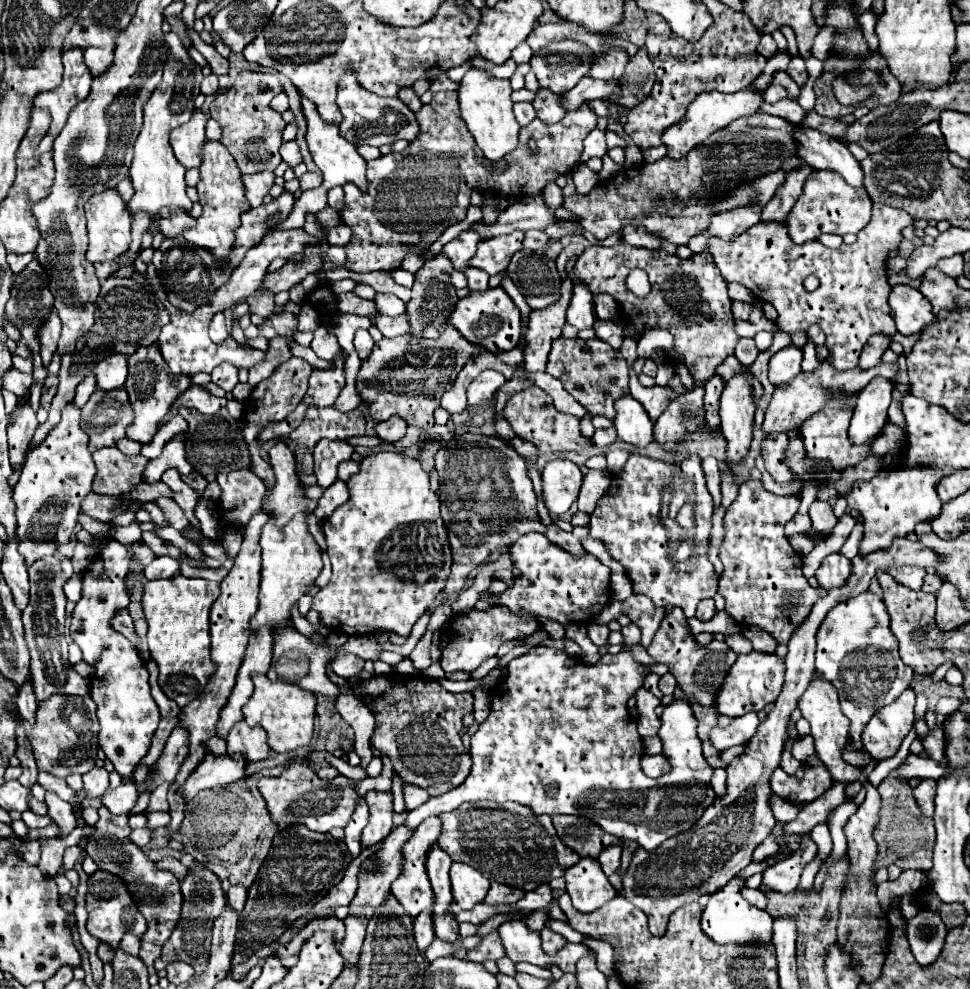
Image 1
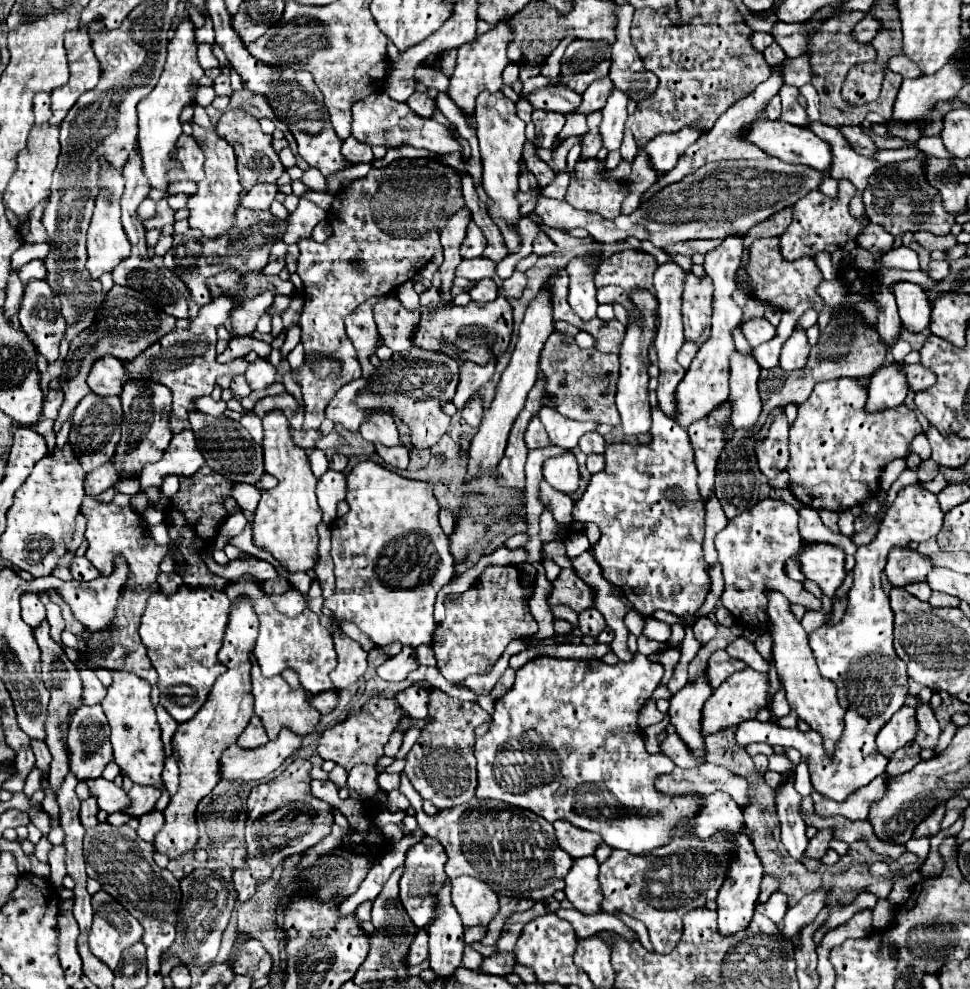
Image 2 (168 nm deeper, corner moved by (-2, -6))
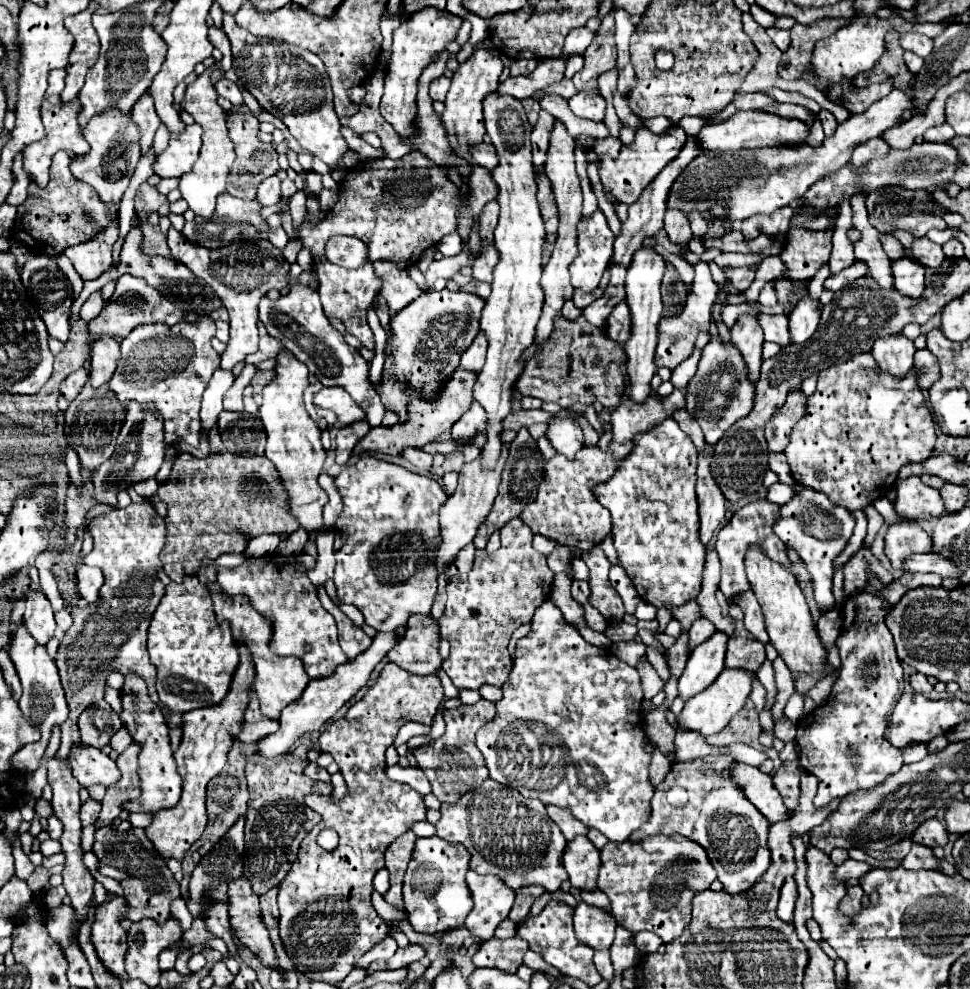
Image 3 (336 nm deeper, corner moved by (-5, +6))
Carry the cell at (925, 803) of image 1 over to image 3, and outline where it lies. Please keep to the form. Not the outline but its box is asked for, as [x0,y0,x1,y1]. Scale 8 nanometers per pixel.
[913,818,947,848]

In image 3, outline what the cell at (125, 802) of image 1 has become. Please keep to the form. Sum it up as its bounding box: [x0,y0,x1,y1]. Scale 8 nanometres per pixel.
[69,746,121,788]

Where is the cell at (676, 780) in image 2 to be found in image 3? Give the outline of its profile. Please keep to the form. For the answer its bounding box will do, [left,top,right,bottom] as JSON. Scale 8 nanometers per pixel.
[729,762,787,824]

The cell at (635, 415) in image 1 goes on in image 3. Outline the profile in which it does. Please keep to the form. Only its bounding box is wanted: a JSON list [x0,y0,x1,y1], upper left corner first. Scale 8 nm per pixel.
[625,248,665,404]

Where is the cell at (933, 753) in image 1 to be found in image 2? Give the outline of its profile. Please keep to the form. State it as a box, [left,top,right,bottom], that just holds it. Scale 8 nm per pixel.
[916,698,940,748]

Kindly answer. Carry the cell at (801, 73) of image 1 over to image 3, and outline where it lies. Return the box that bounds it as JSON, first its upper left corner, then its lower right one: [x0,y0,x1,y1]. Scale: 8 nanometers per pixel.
[819,110,837,136]

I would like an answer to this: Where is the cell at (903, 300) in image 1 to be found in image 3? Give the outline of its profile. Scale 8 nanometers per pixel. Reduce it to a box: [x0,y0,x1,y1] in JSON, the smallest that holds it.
[893,258,925,300]

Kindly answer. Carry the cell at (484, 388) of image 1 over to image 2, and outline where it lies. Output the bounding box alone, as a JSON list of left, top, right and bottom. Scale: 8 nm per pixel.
[462,400,484,430]

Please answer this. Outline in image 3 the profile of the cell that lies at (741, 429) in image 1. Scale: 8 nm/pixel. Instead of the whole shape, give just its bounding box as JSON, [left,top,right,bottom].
[731,316,763,384]

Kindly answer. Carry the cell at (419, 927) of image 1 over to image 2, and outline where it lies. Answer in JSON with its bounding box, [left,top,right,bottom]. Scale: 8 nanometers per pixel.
[406,930,428,966]

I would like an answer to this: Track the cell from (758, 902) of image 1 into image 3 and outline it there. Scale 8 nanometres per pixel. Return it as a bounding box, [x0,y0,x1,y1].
[777,878,797,922]

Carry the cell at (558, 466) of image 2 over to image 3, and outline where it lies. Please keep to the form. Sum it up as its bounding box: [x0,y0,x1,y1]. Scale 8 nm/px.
[547,420,583,460]

